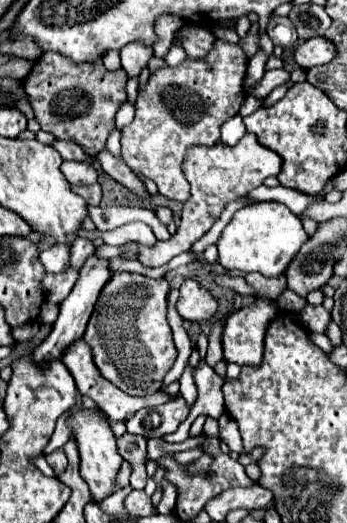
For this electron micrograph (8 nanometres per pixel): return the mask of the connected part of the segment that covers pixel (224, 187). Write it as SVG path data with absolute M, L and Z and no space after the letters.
M249 133L235 147L227 147L223 143L217 143L213 147L191 147L183 163L183 171L191 185L191 197L183 205L181 225L171 239L159 241L153 249L139 245L139 261L147 267L161 267L169 263L175 255L189 251L191 245L197 239L201 239L211 229L211 225L221 217L229 201L249 195L253 189L263 185L267 177L279 175L281 167L283 163L279 155L275 151L269 151L267 147L261 147L261 143L257 143L257 137Z

